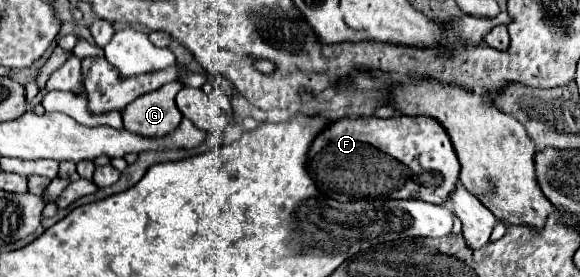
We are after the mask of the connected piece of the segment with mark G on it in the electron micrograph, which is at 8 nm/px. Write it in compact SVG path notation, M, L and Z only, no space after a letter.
M172 82L136 98L122 112L124 128L150 138L170 134L182 120L182 114L174 104L174 96L180 88L178 82Z

